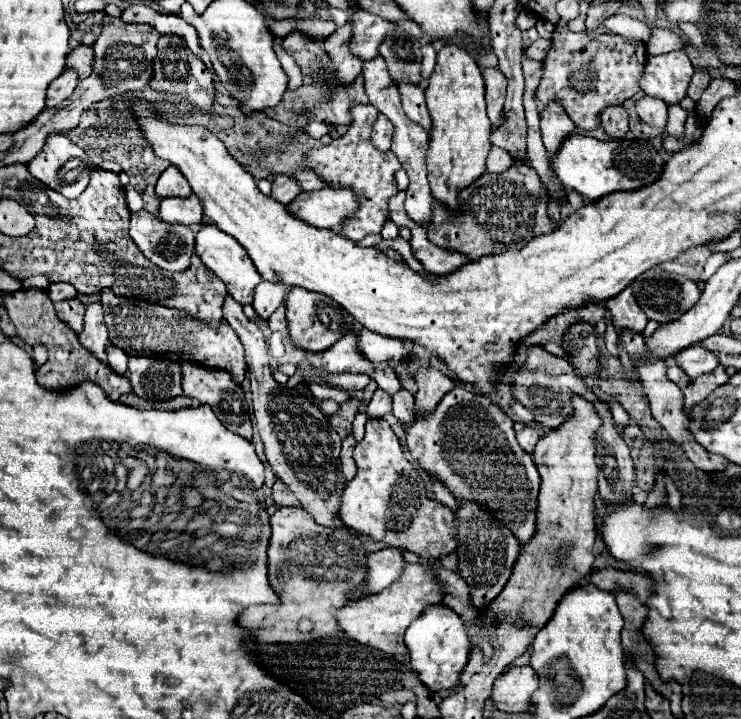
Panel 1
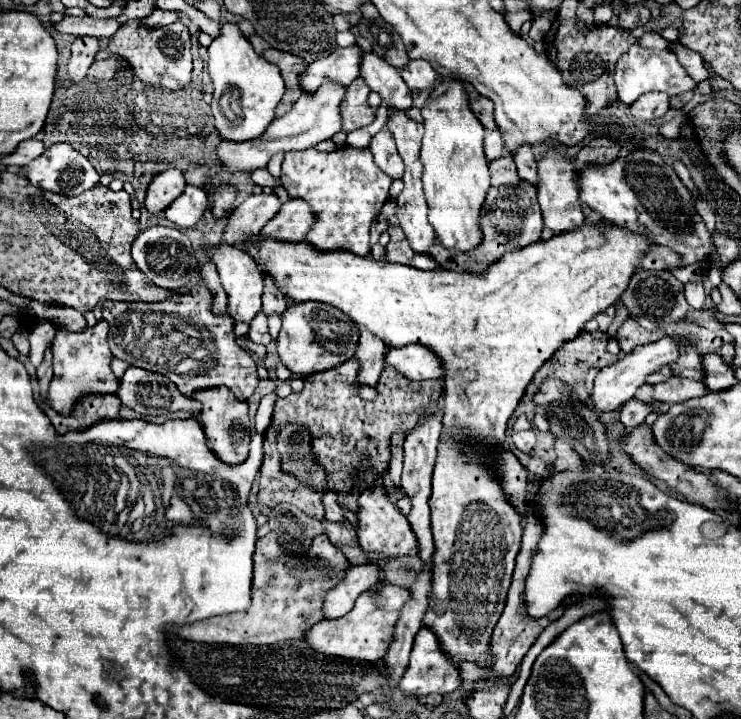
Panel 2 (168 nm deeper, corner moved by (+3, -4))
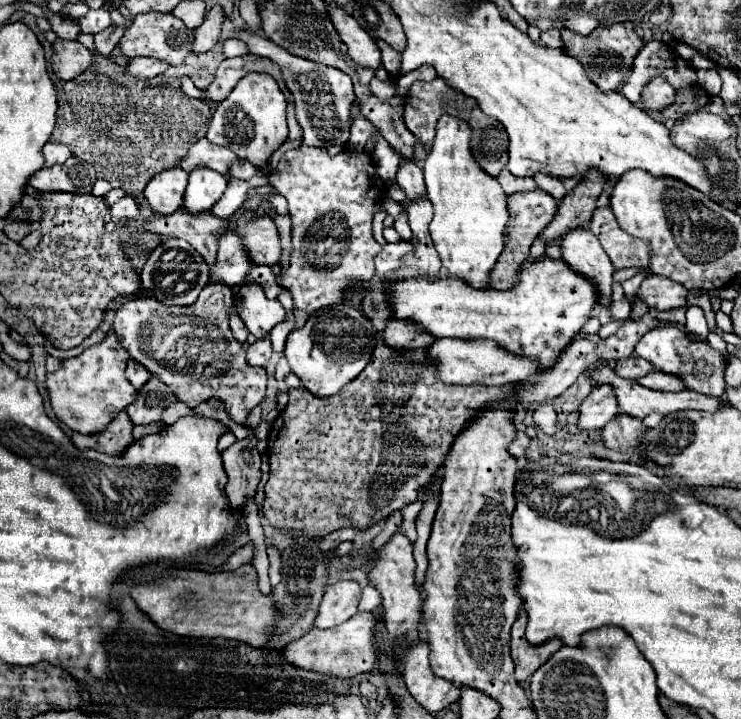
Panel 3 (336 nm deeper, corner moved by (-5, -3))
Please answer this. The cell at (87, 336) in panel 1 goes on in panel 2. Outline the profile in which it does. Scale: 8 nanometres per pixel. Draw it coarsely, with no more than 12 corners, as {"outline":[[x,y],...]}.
{"outline":[[109,324],[59,328],[47,400],[71,412],[79,396],[115,392]]}

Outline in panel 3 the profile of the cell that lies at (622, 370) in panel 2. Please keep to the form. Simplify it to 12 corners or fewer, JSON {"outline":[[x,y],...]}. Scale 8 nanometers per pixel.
{"outline":[[595,387],[579,405],[579,429],[601,429],[619,411],[611,387]]}

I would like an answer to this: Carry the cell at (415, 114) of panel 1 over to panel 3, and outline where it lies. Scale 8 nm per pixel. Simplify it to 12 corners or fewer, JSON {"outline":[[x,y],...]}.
{"outline":[[343,7],[327,11],[349,57],[377,69],[381,51]]}

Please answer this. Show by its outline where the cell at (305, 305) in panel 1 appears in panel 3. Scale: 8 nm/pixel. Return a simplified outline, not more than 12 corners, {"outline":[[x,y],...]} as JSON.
{"outline":[[339,303],[291,331],[285,357],[331,397],[365,369],[377,333]]}

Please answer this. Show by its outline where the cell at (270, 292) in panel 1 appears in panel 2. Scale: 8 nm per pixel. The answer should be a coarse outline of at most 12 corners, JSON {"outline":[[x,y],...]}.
{"outline":[[259,312],[251,320],[249,338],[255,344],[271,342],[267,316]]}

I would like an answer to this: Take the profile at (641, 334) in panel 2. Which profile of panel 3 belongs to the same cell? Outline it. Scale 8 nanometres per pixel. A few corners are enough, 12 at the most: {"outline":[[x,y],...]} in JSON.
{"outline":[[679,327],[641,337],[635,353],[685,389],[723,397],[725,357]]}

